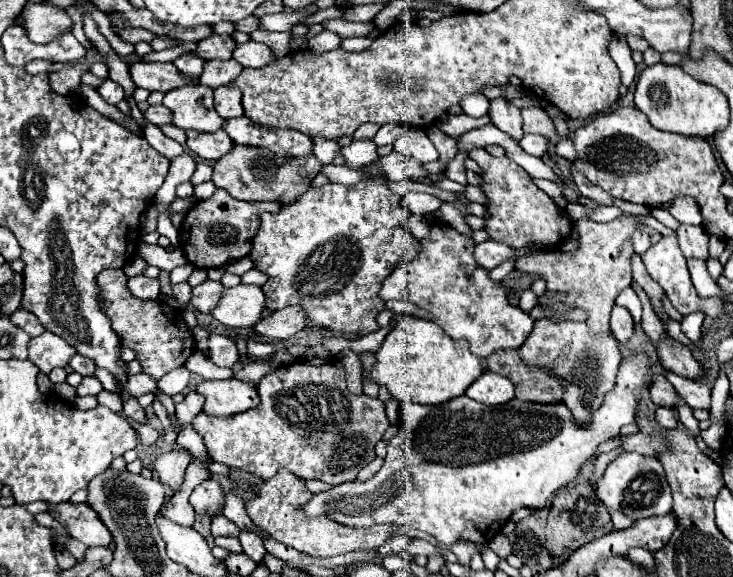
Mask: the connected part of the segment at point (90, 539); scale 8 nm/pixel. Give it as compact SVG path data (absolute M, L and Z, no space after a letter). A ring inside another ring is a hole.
M56 504L58 520L68 528L70 536L86 546L110 546L112 536L88 504Z

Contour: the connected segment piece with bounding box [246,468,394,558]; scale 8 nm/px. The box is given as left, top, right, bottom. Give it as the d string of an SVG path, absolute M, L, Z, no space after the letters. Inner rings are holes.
M280 468L276 476L272 476L260 486L260 492L252 500L246 500L246 512L250 520L254 522L252 532L258 536L268 534L276 542L282 542L314 558L332 558L332 556L354 552L354 550L372 550L382 546L390 538L390 530L394 528L392 524L388 526L380 524L370 528L350 528L330 520L328 516L316 516L316 518L306 516L302 508L310 502L310 498L312 498L312 492L306 488L304 480L296 476L294 472Z

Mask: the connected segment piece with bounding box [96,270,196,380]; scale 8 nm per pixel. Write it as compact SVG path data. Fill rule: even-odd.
M104 270L96 276L96 286L100 288L100 308L110 318L112 330L118 334L120 344L136 352L136 360L142 366L142 372L160 380L174 368L184 366L190 354L196 350L194 336L186 326L182 312L168 308L160 300L140 300L134 298L126 286L128 278L122 270Z

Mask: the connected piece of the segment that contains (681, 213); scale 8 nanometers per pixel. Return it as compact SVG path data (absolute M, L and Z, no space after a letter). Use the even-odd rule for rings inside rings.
M678 198L670 204L662 206L664 210L668 210L680 224L702 224L702 216L700 216L700 206L694 198Z

